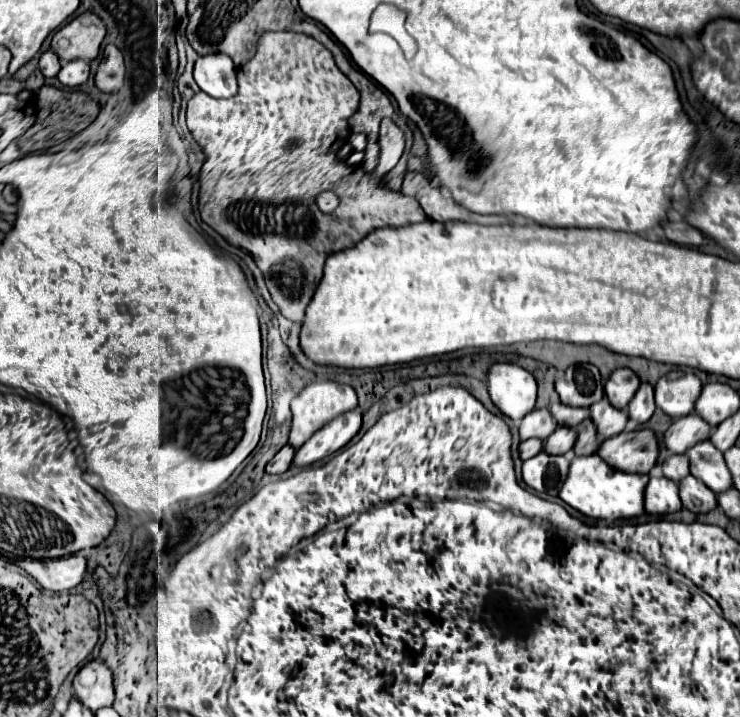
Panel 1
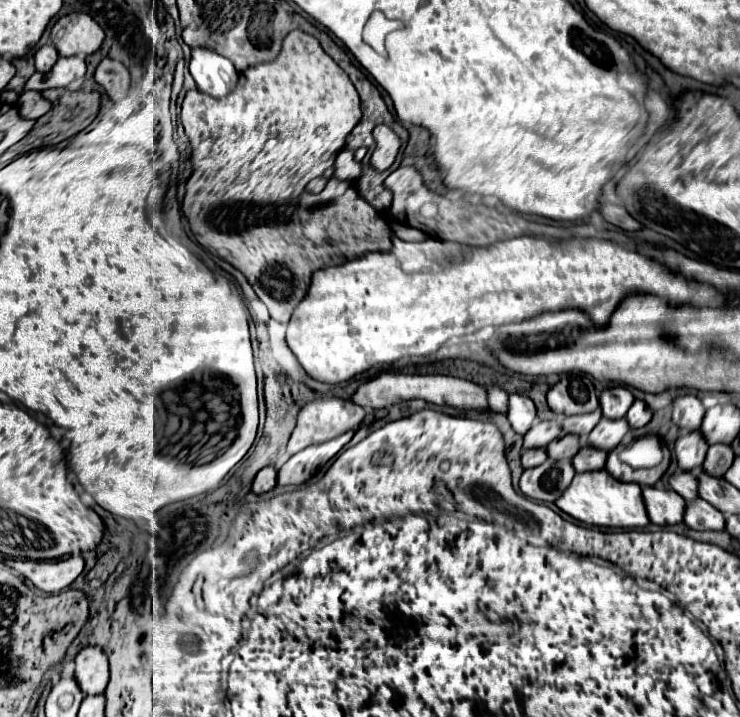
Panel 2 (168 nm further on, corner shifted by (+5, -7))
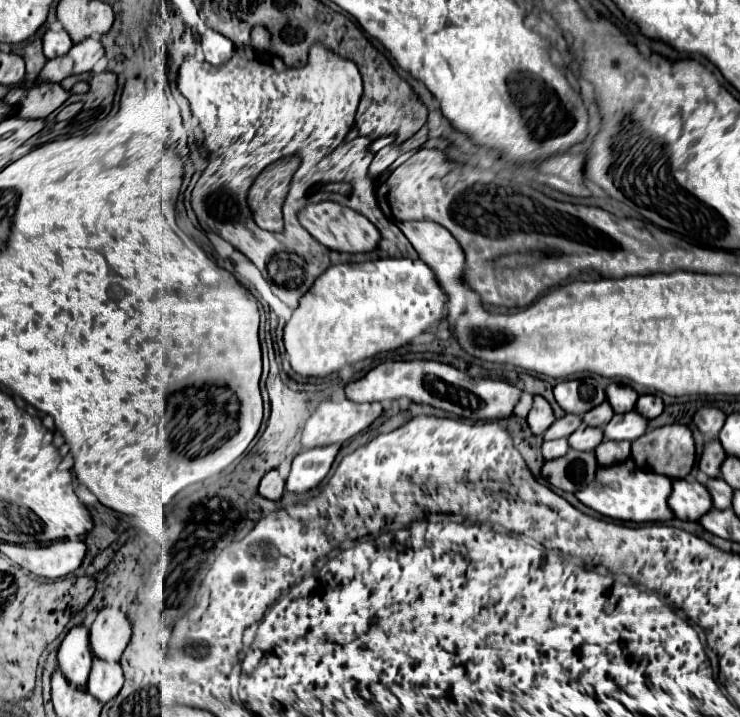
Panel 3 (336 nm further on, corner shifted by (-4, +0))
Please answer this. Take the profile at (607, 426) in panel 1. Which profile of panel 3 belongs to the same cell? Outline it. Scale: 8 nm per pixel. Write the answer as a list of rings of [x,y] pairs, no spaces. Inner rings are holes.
[[[637,411],[613,415],[613,419],[603,427],[605,439],[611,441],[635,441],[639,439],[647,429],[647,419],[639,415]]]

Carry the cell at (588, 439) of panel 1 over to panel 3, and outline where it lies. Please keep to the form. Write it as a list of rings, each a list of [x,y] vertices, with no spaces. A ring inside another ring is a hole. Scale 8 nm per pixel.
[[[603,441],[595,449],[595,459],[599,465],[611,465],[625,461],[629,453],[631,453],[631,443],[627,441]]]

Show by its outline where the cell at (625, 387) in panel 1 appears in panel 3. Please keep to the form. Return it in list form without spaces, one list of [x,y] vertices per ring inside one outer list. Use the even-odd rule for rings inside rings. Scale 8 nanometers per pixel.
[[[611,383],[607,387],[607,401],[611,403],[615,413],[627,413],[633,411],[635,403],[637,403],[639,395],[633,387],[629,385],[621,385],[621,383]]]

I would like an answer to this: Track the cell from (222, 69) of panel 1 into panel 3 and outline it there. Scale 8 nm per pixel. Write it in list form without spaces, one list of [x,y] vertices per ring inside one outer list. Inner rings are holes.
[[[207,29],[201,35],[201,49],[203,49],[205,61],[215,65],[215,67],[225,65],[233,57],[233,51],[235,51],[231,41],[225,35],[219,35],[213,29]]]

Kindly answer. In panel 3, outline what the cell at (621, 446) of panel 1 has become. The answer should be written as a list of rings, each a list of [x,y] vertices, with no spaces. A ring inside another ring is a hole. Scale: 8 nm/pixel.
[[[665,425],[655,431],[649,431],[641,435],[637,441],[631,443],[631,459],[643,467],[651,469],[655,473],[661,473],[671,479],[687,477],[689,471],[693,469],[695,463],[695,445],[693,445],[693,435],[687,425]]]

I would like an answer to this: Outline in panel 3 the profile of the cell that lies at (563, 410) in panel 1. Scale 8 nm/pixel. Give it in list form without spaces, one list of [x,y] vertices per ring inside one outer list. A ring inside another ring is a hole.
[[[605,401],[605,403],[601,403],[599,407],[595,407],[595,409],[591,409],[591,411],[587,411],[587,413],[583,415],[583,425],[603,427],[603,425],[607,425],[607,419],[611,419],[611,415],[613,415],[613,409],[611,409],[611,405]]]

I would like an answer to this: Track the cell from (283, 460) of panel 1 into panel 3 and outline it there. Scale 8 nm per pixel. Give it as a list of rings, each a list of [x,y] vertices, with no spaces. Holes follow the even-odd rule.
[[[271,469],[271,471],[267,471],[267,473],[263,475],[263,479],[261,479],[261,483],[259,483],[259,495],[275,501],[275,499],[281,497],[283,485],[285,485],[285,481],[283,481],[283,477],[279,475],[279,471]]]

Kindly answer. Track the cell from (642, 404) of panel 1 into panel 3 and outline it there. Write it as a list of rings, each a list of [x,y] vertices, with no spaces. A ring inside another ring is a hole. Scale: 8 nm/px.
[[[641,395],[637,399],[635,411],[639,411],[645,419],[655,419],[663,411],[663,401],[659,395]]]

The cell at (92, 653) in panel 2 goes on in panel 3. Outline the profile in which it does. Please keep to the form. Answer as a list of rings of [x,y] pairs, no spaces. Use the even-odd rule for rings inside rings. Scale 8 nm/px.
[[[101,609],[89,629],[89,647],[95,659],[117,663],[131,639],[131,625],[123,611]]]

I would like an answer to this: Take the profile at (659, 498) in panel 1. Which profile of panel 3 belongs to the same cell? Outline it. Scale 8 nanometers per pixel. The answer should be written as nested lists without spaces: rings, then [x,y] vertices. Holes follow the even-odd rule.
[[[673,479],[673,489],[667,503],[673,515],[681,521],[697,521],[699,515],[705,515],[713,507],[707,489],[699,481],[687,479]]]

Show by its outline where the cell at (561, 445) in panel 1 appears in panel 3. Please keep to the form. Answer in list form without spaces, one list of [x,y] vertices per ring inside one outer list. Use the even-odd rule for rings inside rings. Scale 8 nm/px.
[[[581,427],[569,435],[569,447],[577,451],[593,451],[603,441],[603,429],[599,427]]]

